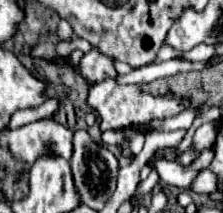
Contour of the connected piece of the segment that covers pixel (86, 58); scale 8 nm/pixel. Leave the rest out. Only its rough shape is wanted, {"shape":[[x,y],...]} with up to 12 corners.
{"shape":[[92,48],[76,72],[96,84],[116,78],[114,58]]}

